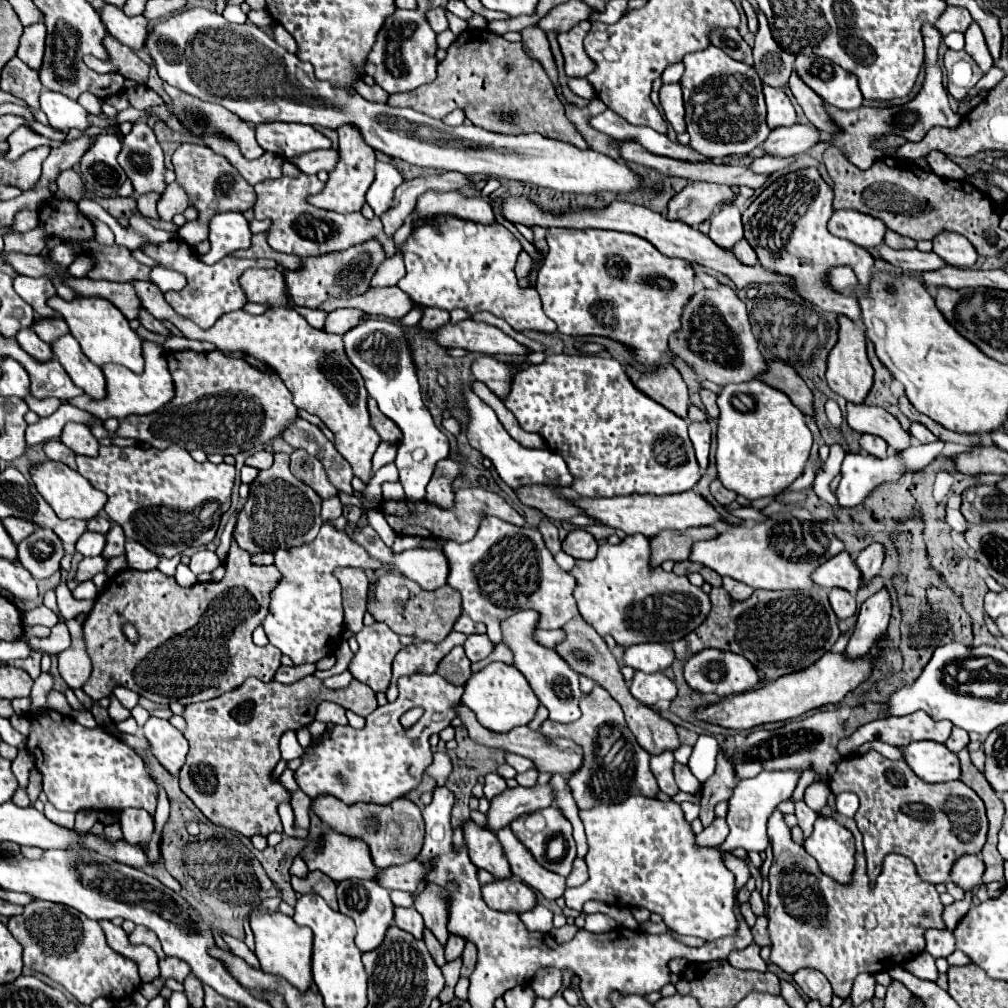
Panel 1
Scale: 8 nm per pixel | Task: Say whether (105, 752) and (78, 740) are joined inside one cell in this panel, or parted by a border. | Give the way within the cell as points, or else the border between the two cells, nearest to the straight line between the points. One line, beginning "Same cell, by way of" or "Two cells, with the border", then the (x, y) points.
Same cell, by way of (91, 748)

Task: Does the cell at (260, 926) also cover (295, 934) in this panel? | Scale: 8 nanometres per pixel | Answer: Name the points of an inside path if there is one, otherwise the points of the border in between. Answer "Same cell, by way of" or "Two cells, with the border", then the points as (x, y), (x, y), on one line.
Same cell, by way of (278, 932)

